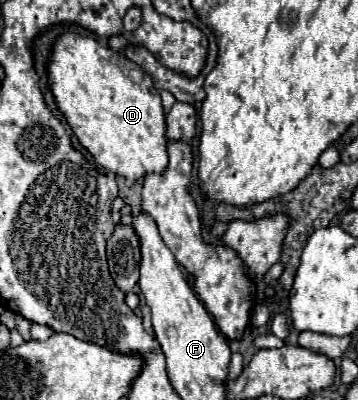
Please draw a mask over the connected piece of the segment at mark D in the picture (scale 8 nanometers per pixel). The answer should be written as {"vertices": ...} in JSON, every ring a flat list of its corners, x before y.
{"vertices":[[66,32,54,44,52,62,48,66,48,72,50,72,52,94,56,98,58,108,64,112,80,144,94,156,94,160,100,166,132,182,142,178,144,174,166,170,168,138,166,138,166,120,164,120,160,92,156,90,152,78,138,64,128,60,122,52,114,52,102,46,92,36]]}

